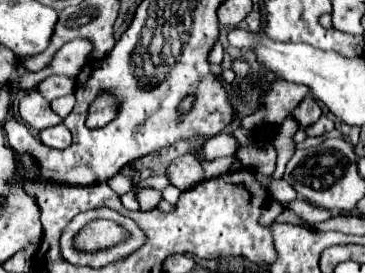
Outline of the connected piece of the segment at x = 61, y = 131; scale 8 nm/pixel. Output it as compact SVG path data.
M60 123L56 127L44 129L40 133L40 141L48 147L54 147L54 149L66 149L72 143L72 137L70 137L70 131Z

